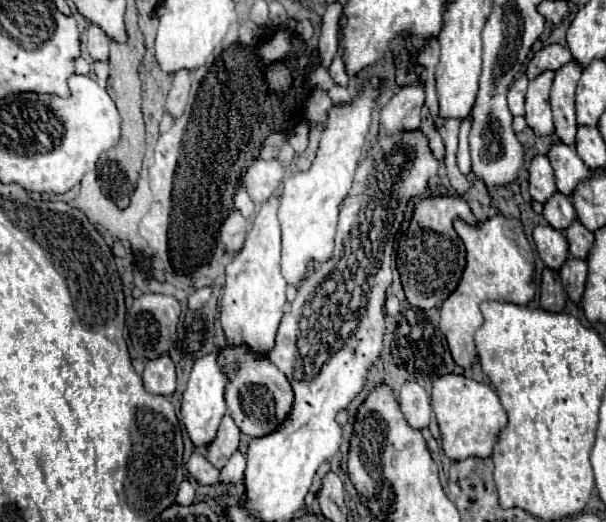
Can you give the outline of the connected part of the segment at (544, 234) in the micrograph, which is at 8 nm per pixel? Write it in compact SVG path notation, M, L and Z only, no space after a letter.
M536 226L532 232L538 256L550 270L560 270L568 260L568 240L564 232L550 226Z

